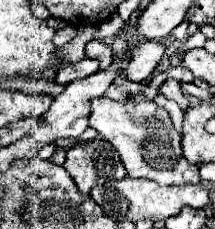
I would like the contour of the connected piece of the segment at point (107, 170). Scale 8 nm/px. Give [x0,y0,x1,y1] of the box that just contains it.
[64,137,126,195]

